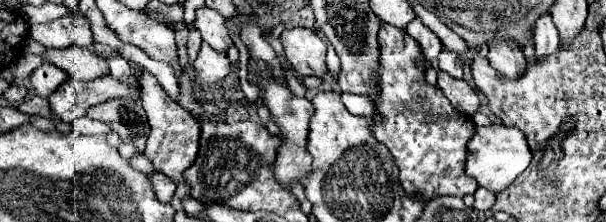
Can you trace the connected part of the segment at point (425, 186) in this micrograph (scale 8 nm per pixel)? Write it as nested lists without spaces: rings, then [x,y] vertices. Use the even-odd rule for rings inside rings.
[[[381,23],[379,27],[379,81],[377,93],[369,93],[369,99],[375,103],[375,113],[381,115],[381,121],[371,121],[371,133],[381,141],[393,155],[399,167],[399,179],[409,197],[417,197],[423,203],[429,203],[441,195],[465,197],[477,191],[477,181],[465,173],[467,163],[467,143],[475,135],[475,123],[465,113],[457,111],[449,99],[441,93],[437,85],[425,81],[425,57],[421,45],[407,33],[393,25]]]

